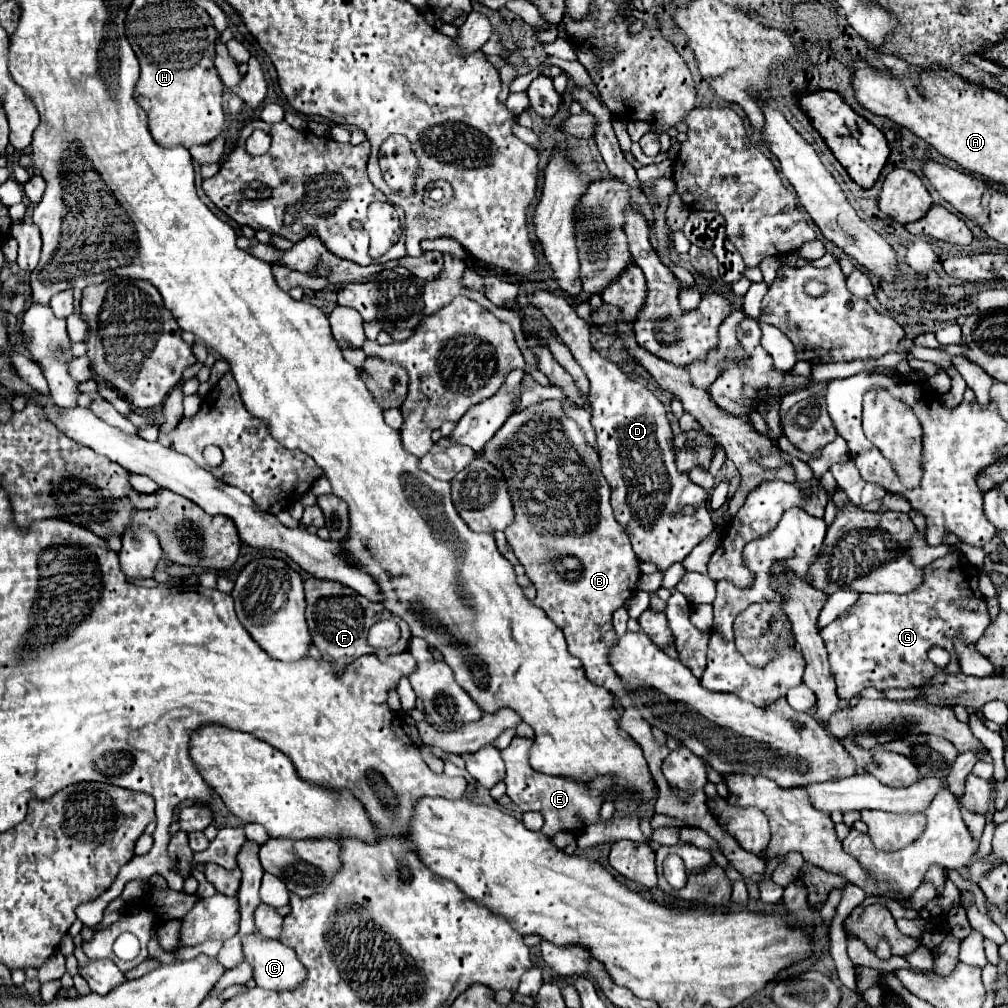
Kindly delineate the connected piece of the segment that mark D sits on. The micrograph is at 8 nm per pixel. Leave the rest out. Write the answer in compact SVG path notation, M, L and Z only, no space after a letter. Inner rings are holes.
M470 259L470 267L478 275L490 275L506 283L522 285L530 305L542 311L562 343L572 351L574 359L590 379L588 401L592 405L592 425L596 431L602 473L612 489L612 509L616 521L630 535L632 549L640 561L654 563L658 571L666 571L670 565L682 563L698 543L710 537L714 523L706 507L708 491L694 485L688 475L676 467L676 453L670 443L674 435L664 405L644 385L628 379L616 363L598 355L598 351L590 345L588 323L576 315L564 297L546 291L542 283L534 283L520 275L510 275L474 259ZM686 505L696 509L692 517L672 517Z

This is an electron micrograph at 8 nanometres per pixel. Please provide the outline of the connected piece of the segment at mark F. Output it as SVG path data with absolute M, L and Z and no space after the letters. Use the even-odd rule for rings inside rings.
M306 579L304 581L304 595L306 595L306 619L308 619L308 627L310 627L310 633L312 633L312 641L314 645L318 647L318 651L322 653L324 661L330 661L334 663L334 669L336 673L342 673L344 667L362 657L362 655L372 655L372 653L378 653L380 659L386 659L390 657L392 653L398 655L398 653L404 653L406 647L408 647L408 641L412 637L410 633L410 627L396 615L392 615L382 603L372 603L368 601L366 597L360 597L354 589L348 589L340 583L334 583L334 581L320 581L320 579ZM382 619L392 619L400 625L402 629L402 637L396 645L392 645L392 649L388 649L388 655L384 655L382 651L378 649L372 649L368 647L366 643L366 635L370 631L370 627Z

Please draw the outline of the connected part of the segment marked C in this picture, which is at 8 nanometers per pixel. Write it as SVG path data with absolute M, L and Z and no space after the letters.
M258 933L246 935L242 939L242 951L254 969L256 985L262 989L292 989L306 977L306 969L296 953L278 939L266 939Z

